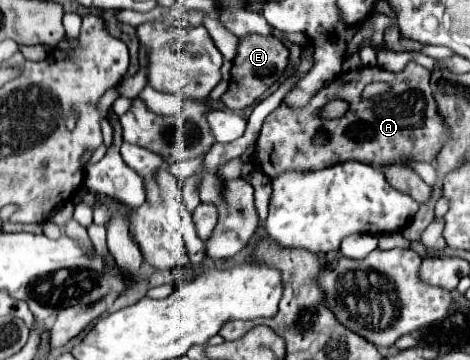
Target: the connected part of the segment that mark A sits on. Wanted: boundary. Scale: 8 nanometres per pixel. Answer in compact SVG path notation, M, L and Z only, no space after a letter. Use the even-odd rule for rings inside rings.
M408 63L404 71L390 73L382 67L360 67L352 71L344 71L334 83L322 87L314 99L310 99L308 107L296 111L296 107L288 107L288 103L280 103L276 111L264 119L262 131L256 139L256 167L264 171L270 179L284 171L310 171L324 169L342 161L362 161L372 167L402 163L404 159L416 159L432 163L438 149L448 141L448 129L438 113L438 107L430 95L430 71L420 67L418 63ZM370 83L388 83L390 91L384 95L376 95L370 99L362 97L362 91ZM332 99L348 101L348 111L340 119L320 119L318 111ZM324 131L328 143L316 145L316 135Z

